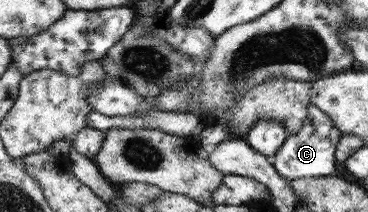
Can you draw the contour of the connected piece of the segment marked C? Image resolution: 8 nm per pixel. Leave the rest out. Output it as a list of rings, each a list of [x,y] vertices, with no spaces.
[[[313,103],[309,105],[308,119],[298,133],[287,134],[286,141],[274,155],[274,165],[277,166],[278,173],[286,180],[316,178],[332,175],[336,171],[337,145],[340,143],[341,130],[334,125],[333,118],[318,109]]]

